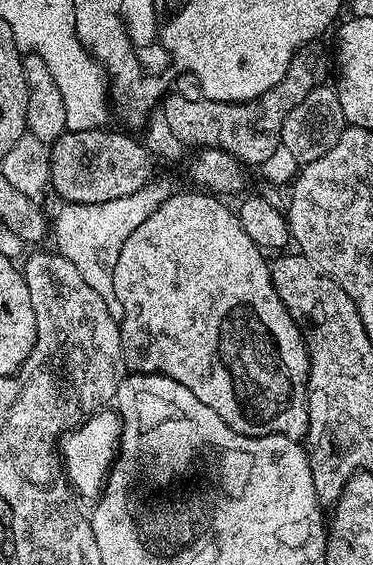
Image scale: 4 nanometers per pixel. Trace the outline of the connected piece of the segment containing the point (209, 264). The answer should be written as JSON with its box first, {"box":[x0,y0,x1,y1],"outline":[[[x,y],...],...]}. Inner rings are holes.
{"box":[112,191,310,442],"outline":[[[194,191],[198,193],[178,193],[171,192],[170,197],[164,203],[160,203],[160,207],[156,207],[156,211],[152,211],[152,215],[148,215],[148,219],[144,219],[144,223],[140,223],[140,227],[136,227],[136,231],[132,231],[132,235],[128,235],[128,239],[124,242],[124,247],[120,247],[120,259],[116,259],[116,267],[112,271],[112,283],[116,287],[116,299],[120,299],[120,307],[124,307],[124,315],[120,322],[122,330],[122,357],[126,361],[130,373],[159,373],[168,379],[176,379],[176,383],[180,383],[184,387],[188,387],[188,391],[192,391],[192,395],[196,395],[196,399],[200,399],[200,403],[204,403],[204,407],[212,407],[212,411],[216,411],[216,415],[220,415],[220,419],[224,419],[224,423],[228,423],[228,427],[232,427],[232,431],[243,433],[246,437],[263,437],[264,435],[284,435],[288,439],[301,442],[308,431],[308,407],[306,406],[306,380],[310,374],[310,352],[306,350],[306,339],[302,336],[301,329],[292,319],[292,315],[284,307],[284,303],[280,299],[280,295],[276,291],[276,287],[270,281],[271,262],[265,261],[263,250],[258,248],[256,243],[252,243],[252,239],[248,239],[248,235],[244,231],[244,227],[240,227],[240,219],[237,212],[233,208],[230,209],[225,205],[225,200],[219,199],[217,196],[211,195],[206,191]]]}

